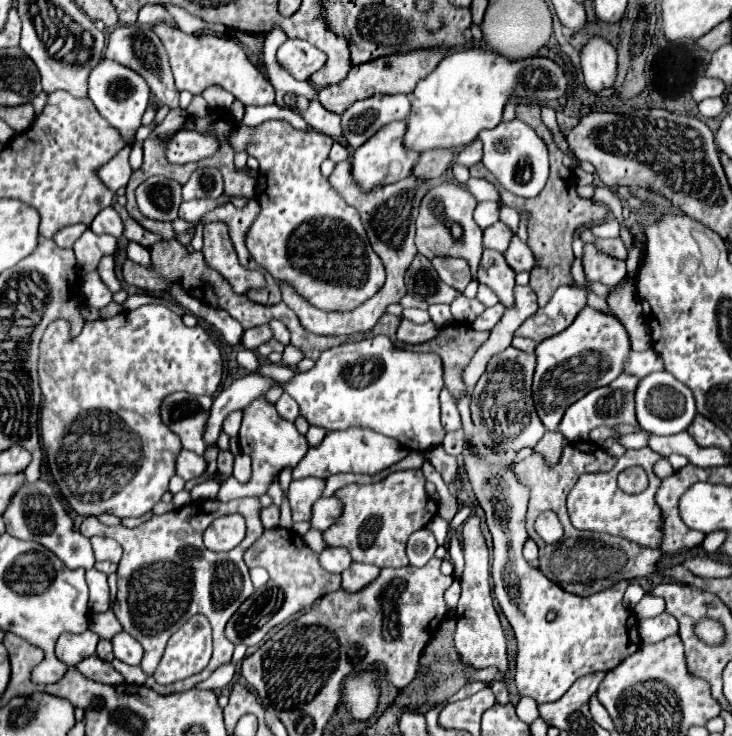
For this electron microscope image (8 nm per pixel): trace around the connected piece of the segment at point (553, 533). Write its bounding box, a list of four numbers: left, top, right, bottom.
[536,510,564,544]

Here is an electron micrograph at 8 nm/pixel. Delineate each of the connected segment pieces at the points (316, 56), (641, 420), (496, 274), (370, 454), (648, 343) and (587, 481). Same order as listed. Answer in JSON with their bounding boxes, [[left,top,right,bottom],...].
[[276,38,326,80],[636,372,696,434],[478,248,516,308],[294,428,408,478],[606,278,652,352],[570,448,664,550]]

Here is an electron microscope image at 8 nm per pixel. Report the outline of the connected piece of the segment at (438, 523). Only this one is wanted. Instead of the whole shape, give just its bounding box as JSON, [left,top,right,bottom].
[428,516,448,546]

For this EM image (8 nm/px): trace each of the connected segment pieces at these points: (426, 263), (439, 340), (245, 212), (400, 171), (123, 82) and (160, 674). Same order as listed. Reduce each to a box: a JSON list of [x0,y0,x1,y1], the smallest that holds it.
[[406,254,460,304],[396,324,490,400],[202,200,262,270],[352,120,420,190],[88,58,150,146],[153,614,212,684]]

